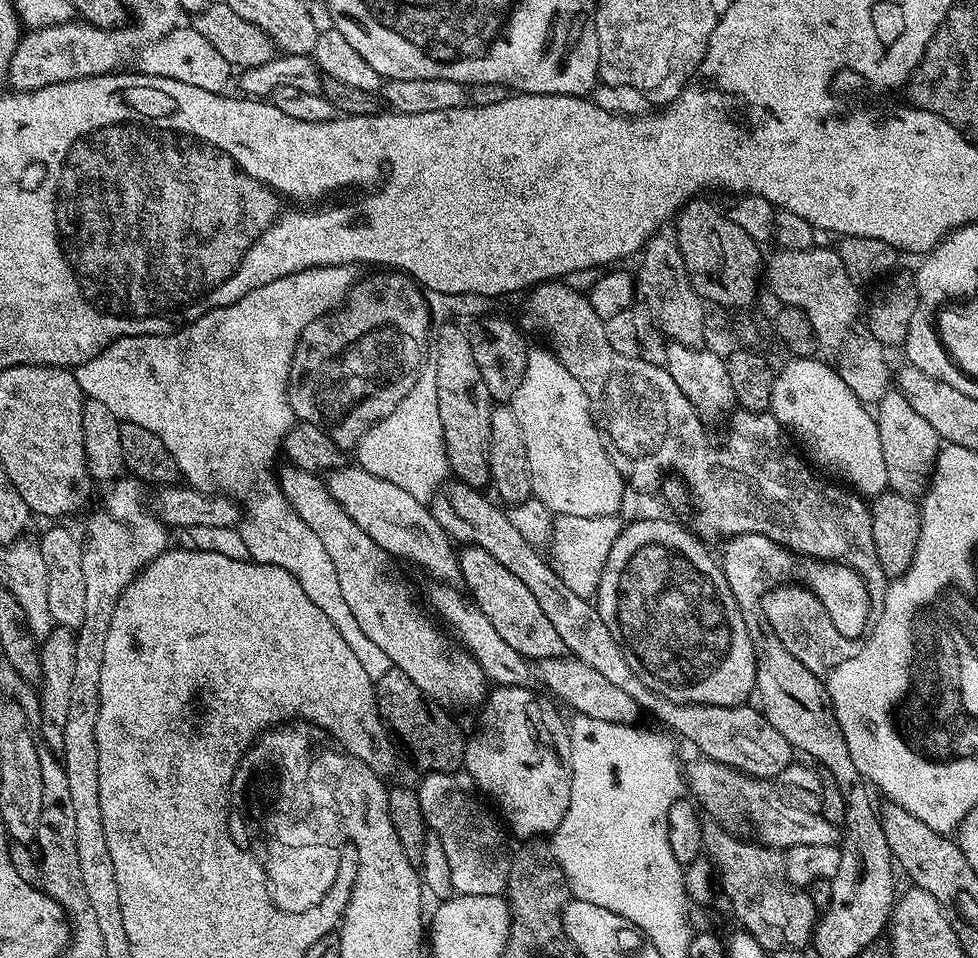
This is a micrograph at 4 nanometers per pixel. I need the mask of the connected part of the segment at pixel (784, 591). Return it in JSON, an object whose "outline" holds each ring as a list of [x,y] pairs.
{"outline":[[[800,584],[790,585],[777,585],[765,594],[762,599],[764,613],[771,629],[804,668],[819,676],[827,675],[834,667],[854,658],[861,643],[844,636],[834,627],[826,608],[809,588]]]}

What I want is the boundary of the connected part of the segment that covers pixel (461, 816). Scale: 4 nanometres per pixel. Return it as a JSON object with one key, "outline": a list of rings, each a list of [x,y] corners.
{"outline":[[[461,770],[458,772],[429,772],[423,779],[420,788],[418,787],[418,795],[424,822],[429,829],[437,831],[442,840],[442,850],[445,851],[446,860],[449,863],[449,878],[453,889],[462,895],[501,895],[508,886],[510,848],[504,845],[505,829],[503,827],[500,829],[496,825],[497,817],[495,815],[492,817],[484,809],[485,801],[478,795],[478,789],[475,782],[472,781],[472,777]]]}

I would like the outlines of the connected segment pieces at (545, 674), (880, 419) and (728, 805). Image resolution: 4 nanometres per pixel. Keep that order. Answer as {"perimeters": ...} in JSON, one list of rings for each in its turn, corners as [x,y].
{"perimeters":[[[[571,655],[551,656],[541,660],[535,665],[534,672],[557,701],[565,700],[570,707],[576,708],[572,710],[581,716],[598,718],[615,724],[636,724],[639,716],[642,716],[642,710],[634,702],[634,698],[626,694],[626,690],[618,690],[618,686],[614,686],[614,682],[610,682],[609,679],[602,678],[598,670],[590,670],[590,666],[586,666]]],[[[898,390],[884,393],[880,403],[875,405],[874,415],[878,434],[882,438],[882,458],[886,458],[886,478],[891,491],[919,497],[923,493],[936,464],[936,455],[940,453],[942,441],[940,435],[910,406],[910,402]]],[[[696,758],[692,765],[686,768],[686,788],[692,791],[695,803],[701,809],[709,812],[711,819],[719,824],[721,828],[728,829],[733,834],[743,833],[743,828],[749,824],[752,827],[751,835],[761,844],[768,848],[779,848],[787,850],[794,846],[830,846],[839,845],[842,832],[837,825],[832,824],[826,817],[820,815],[819,811],[801,808],[799,804],[793,804],[787,796],[783,795],[781,789],[775,783],[761,780],[754,776],[745,776],[736,768],[707,758]]]]}

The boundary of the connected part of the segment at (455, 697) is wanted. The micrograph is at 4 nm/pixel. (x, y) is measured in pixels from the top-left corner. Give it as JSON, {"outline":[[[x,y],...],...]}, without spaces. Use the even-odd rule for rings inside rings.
{"outline":[[[295,466],[282,468],[278,472],[280,492],[298,518],[302,518],[318,538],[322,538],[322,546],[326,546],[326,554],[330,554],[330,562],[338,570],[342,598],[346,598],[354,622],[362,626],[362,634],[366,634],[374,646],[386,650],[386,658],[390,658],[392,667],[402,670],[410,682],[417,684],[433,700],[449,705],[479,705],[490,691],[490,681],[482,666],[467,650],[457,646],[447,635],[444,637],[426,617],[420,616],[408,597],[407,588],[392,581],[388,553],[352,521],[350,514],[346,514],[338,502],[334,502],[327,483],[317,473]]]}

